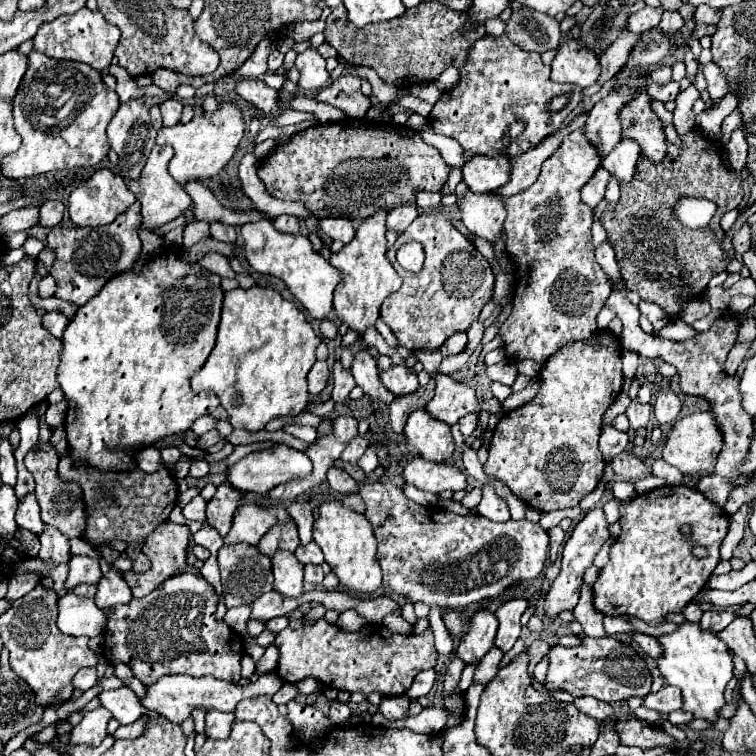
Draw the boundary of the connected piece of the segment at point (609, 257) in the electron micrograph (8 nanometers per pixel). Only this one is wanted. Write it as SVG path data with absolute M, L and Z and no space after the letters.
M604 241L602 245L598 245L598 249L596 249L596 261L598 261L600 267L612 277L612 281L614 281L616 287L624 287L622 281L620 281L618 263L616 263L616 259L614 259L614 249L612 249L612 245L610 245L608 241Z

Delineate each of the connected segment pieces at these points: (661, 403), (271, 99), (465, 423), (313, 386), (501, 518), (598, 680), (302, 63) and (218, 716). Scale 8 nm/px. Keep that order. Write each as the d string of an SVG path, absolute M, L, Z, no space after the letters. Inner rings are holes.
M662 381L656 403L654 403L654 415L656 421L660 425L672 425L678 419L678 413L682 409L680 399L676 397L676 393L670 389L670 385L666 381Z
M240 79L236 81L236 91L244 101L256 105L264 113L276 111L282 105L278 103L278 91L266 87L260 79Z
M478 413L468 414L466 417L462 417L458 425L460 425L462 435L464 435L464 437L470 437L472 431L475 431L476 425L478 425Z
M316 361L314 367L310 369L308 373L308 389L312 395L320 393L326 383L328 383L328 377L330 377L330 369L328 369L328 363L326 361Z
M484 485L484 497L478 505L478 515L490 519L490 521L496 521L496 523L504 523L510 519L510 511L508 511L508 505L504 499L500 499L496 493L494 493L494 487L492 485Z
M584 637L578 647L566 649L566 647L552 647L548 651L548 673L546 673L546 689L564 689L572 697L596 697L606 703L616 703L630 699L634 695L644 697L650 691L652 685L652 673L648 665L644 667L644 659L626 643L614 637L602 637L592 639Z
M306 49L306 51L298 53L296 67L300 69L300 81L298 81L300 91L316 93L322 87L326 87L330 75L326 71L326 59L318 51Z
M208 709L206 713L206 737L224 739L232 729L234 713L222 713L216 709Z

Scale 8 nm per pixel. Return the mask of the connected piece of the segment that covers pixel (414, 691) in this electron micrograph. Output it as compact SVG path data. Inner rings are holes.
M430 669L430 671L424 671L424 673L418 673L416 675L416 681L412 683L412 687L408 689L408 697L416 699L416 697L422 697L422 695L428 695L432 685L434 685L434 679L436 679L436 671Z

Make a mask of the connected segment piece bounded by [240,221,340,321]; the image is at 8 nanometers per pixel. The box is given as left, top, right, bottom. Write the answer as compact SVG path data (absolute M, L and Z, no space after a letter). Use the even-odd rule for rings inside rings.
M270 221L246 223L240 227L246 243L246 259L254 271L278 277L286 283L290 293L304 305L314 319L326 319L332 311L332 295L340 283L340 271L332 267L320 253L314 253L310 239L304 235L288 235L274 229Z

